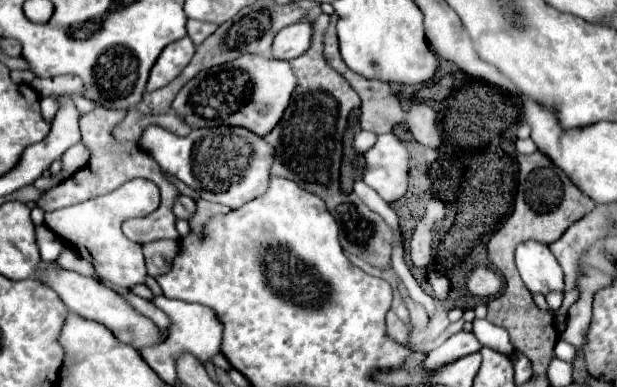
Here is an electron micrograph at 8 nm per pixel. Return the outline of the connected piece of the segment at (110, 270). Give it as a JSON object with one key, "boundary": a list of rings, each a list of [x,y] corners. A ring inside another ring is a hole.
{"boundary":[[[132,178],[124,182],[118,190],[98,196],[74,206],[66,206],[54,212],[46,212],[46,226],[54,230],[56,234],[62,234],[74,248],[86,248],[90,256],[94,258],[94,270],[96,274],[122,288],[132,288],[136,284],[146,282],[146,266],[144,266],[144,256],[142,256],[142,246],[136,242],[130,242],[124,232],[122,232],[122,222],[128,218],[142,218],[154,212],[160,204],[160,194],[158,186],[150,184],[144,178]]]}

